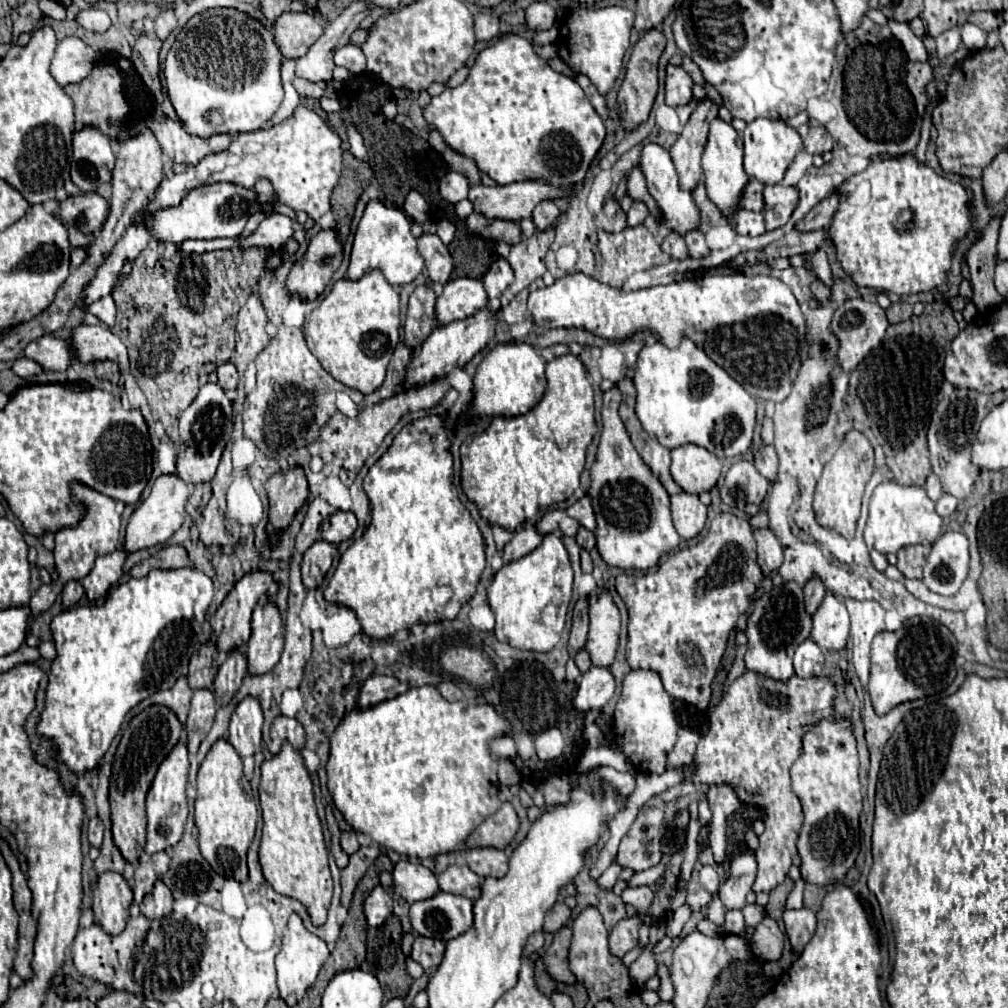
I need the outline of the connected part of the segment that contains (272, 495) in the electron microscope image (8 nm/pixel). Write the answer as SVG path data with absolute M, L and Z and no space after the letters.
M293 466L287 472L273 474L265 484L269 496L269 532L275 534L289 526L295 512L305 504L309 496L309 484L301 466Z

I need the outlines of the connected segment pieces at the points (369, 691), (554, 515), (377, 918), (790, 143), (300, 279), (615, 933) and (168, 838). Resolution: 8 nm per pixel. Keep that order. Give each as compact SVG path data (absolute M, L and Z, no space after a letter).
M371 676L365 680L365 684L361 686L361 694L359 694L359 708L371 708L377 706L379 702L399 696L407 690L407 684L401 684L397 678L389 678L389 676Z
M551 510L541 518L541 522L537 524L537 530L541 534L561 532L565 536L575 536L577 530L579 530L579 524L577 524L577 520L567 516L565 510Z
M375 886L373 892L367 896L363 912L367 918L367 926L371 928L379 928L385 922L385 918L391 914L391 900L381 886Z
M759 118L755 122L749 122L743 132L745 142L745 172L753 178L757 178L763 184L777 184L785 176L789 164L795 160L795 156L803 150L803 140L795 128L791 128L783 120L767 120Z
M321 230L311 238L305 256L293 264L287 288L299 294L303 300L315 300L327 288L333 274L343 262L343 248L337 238L337 230Z
M625 918L621 920L609 934L609 952L617 958L623 958L629 950L637 946L637 928L639 928L641 918Z
M179 740L175 748L169 752L169 756L159 764L159 770L147 794L147 846L145 846L147 854L173 848L181 840L187 822L187 794L185 794L187 774L189 774L187 744L185 740Z

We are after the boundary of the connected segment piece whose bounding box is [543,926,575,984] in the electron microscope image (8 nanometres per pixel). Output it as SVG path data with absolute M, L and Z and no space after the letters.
M563 926L555 938L553 938L553 944L551 948L545 952L543 956L543 962L547 966L547 972L553 980L557 982L563 982L563 984L573 984L575 982L575 976L571 974L569 970L569 964L567 964L567 952L569 952L569 946L571 946L571 930L567 926Z

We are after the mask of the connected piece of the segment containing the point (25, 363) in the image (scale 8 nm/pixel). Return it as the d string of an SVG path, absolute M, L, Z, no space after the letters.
M19 358L13 362L13 368L11 368L17 376L21 378L31 378L31 376L37 376L43 372L43 368L35 362L35 360L29 360L29 358Z

